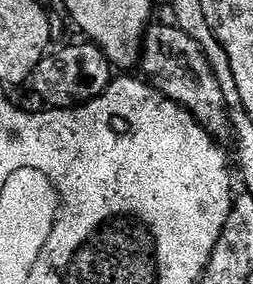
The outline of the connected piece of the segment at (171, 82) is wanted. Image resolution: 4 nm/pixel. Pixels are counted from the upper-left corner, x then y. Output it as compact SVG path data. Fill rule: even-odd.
M173 25L150 26L143 36L139 67L140 70L145 70L143 75L148 82L171 101L186 107L205 126L206 131L215 137L230 134L229 111L225 107L219 81L216 80L203 49L191 37Z

